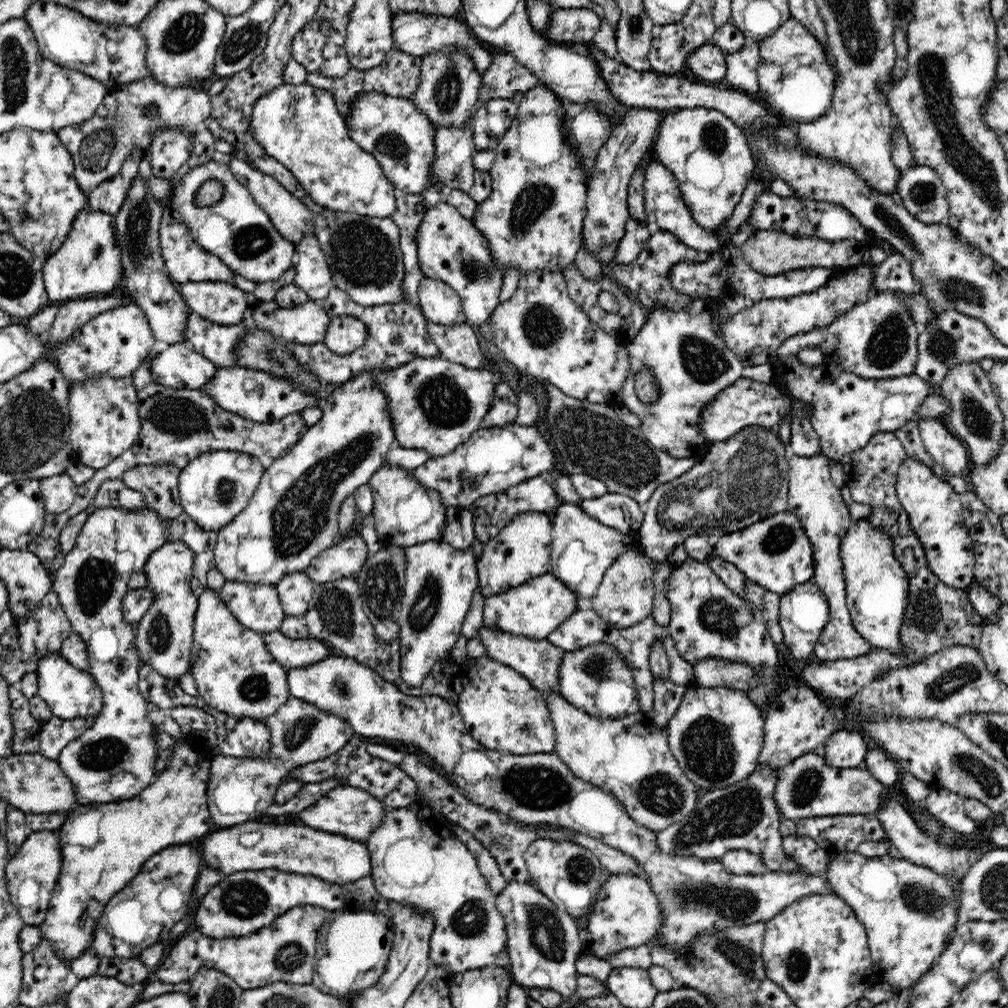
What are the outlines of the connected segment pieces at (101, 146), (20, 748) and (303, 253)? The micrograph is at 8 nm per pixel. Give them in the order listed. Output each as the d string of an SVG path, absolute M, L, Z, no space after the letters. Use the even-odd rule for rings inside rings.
M151 76L126 82L111 91L118 101L118 114L112 120L96 117L83 124L65 127L56 132L60 143L68 149L74 162L74 179L84 194L92 192L101 182L120 173L122 164L136 146L148 155L153 131L163 127L184 129L195 135L196 128L206 121L211 112L211 99L206 90L193 86L172 88L164 86Z
M18 683L9 686L10 700L12 706L12 721L14 725L13 750L15 753L38 753L39 752L39 734L41 733L41 724L32 717L30 711L30 699L21 691Z
M315 234L306 236L295 247L294 284L306 291L310 301L321 301L334 288L332 275Z

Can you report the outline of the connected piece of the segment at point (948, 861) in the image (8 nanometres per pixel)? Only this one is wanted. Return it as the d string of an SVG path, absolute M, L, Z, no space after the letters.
M888 794L882 798L882 804L876 812L876 817L878 817L878 821L880 821L880 825L886 833L885 842L894 846L902 854L903 859L918 866L925 866L927 869L931 868L938 874L947 874L953 880L960 881L970 870L970 866L974 866L974 863L978 862L983 856L982 850L978 846L976 848L956 847L955 849L942 847L936 841L936 837L930 837L920 832L908 810L904 809L902 804L898 803L893 797L888 796Z

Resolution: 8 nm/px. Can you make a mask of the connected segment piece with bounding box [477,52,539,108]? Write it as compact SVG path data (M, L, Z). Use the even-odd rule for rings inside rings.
M498 54L494 56L492 64L483 76L477 108L492 99L510 99L518 90L534 88L538 81L539 78L513 54Z

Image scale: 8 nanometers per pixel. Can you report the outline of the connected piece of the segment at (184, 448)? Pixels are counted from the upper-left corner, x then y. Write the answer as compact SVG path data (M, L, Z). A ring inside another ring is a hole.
M158 383L147 384L137 392L138 410L142 428L138 440L122 456L115 458L103 469L97 470L94 476L77 488L77 494L70 508L62 514L48 514L42 532L27 546L44 565L50 576L55 576L63 565L66 552L61 549L60 535L70 518L88 508L96 496L98 486L108 478L120 478L124 470L138 465L174 465L182 470L191 460L204 453L217 450L243 452L255 457L270 456L278 458L290 450L301 437L306 424L298 412L286 415L282 420L273 423L257 423L230 413L212 401L212 397L202 389L172 389Z

